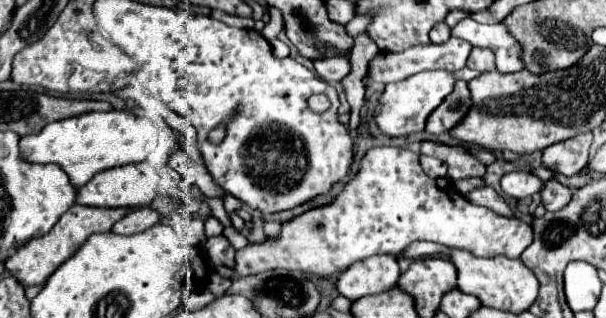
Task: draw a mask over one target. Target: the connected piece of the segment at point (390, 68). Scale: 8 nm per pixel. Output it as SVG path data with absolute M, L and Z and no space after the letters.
M450 37L446 43L428 43L428 45L416 45L410 47L406 51L400 53L378 53L372 61L370 67L374 67L374 79L370 79L372 83L392 83L392 81L404 81L420 71L428 71L428 69L444 69L444 71L458 71L462 67L466 67L468 55L470 55L472 47L470 43L462 41L462 39L454 39Z

